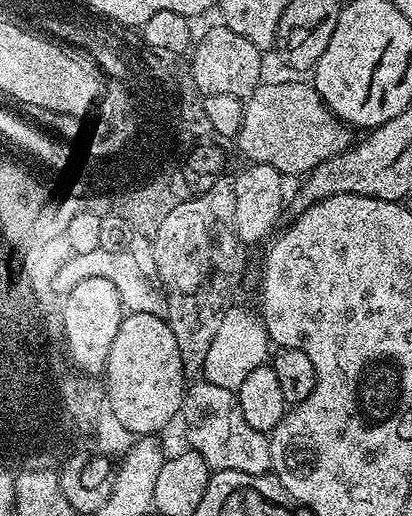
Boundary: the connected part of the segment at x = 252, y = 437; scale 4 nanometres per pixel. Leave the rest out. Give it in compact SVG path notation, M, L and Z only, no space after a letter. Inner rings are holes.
M205 382L189 383L184 394L182 420L183 416L184 436L188 439L187 447L191 451L197 452L207 462L209 469L238 470L242 474L258 474L259 476L272 472L268 436L254 430L254 426L250 426L250 422L246 422L246 418L242 418L240 402L235 391Z

